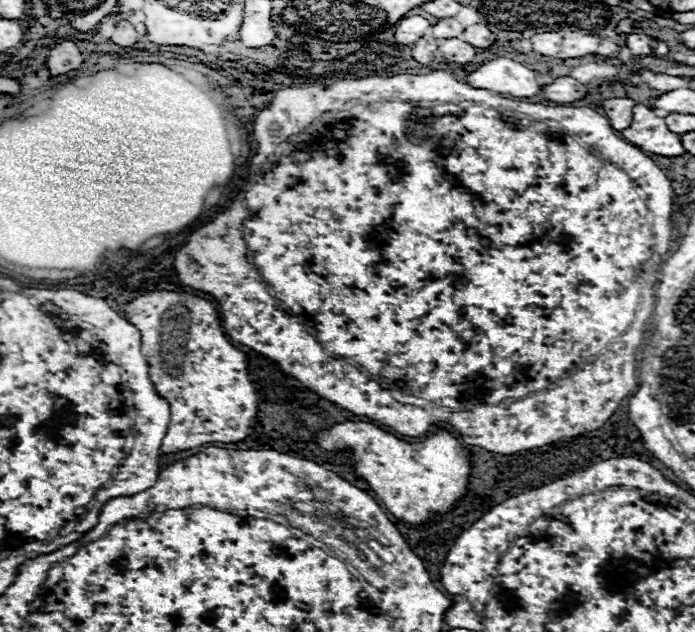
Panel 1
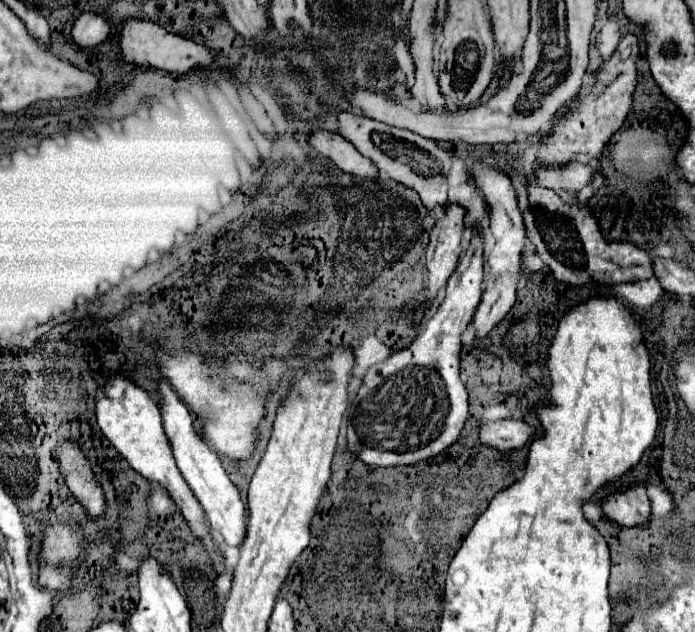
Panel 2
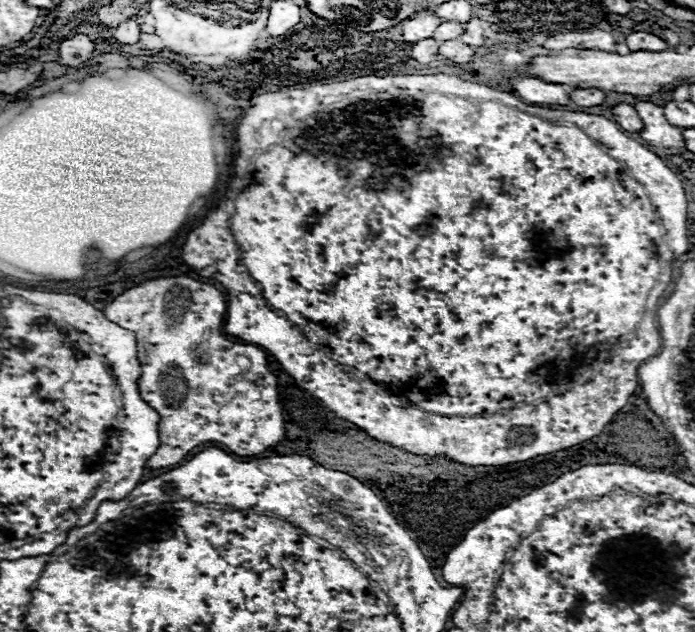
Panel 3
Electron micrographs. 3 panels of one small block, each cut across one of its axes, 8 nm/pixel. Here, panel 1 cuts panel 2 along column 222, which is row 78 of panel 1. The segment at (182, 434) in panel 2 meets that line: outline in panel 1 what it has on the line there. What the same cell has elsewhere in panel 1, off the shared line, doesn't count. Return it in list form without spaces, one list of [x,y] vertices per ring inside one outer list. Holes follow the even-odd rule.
[[[496,58],[480,66],[468,76],[468,84],[476,84],[476,88],[512,94],[518,98],[532,98],[540,96],[542,92],[542,84],[538,84],[536,72],[508,58]]]

